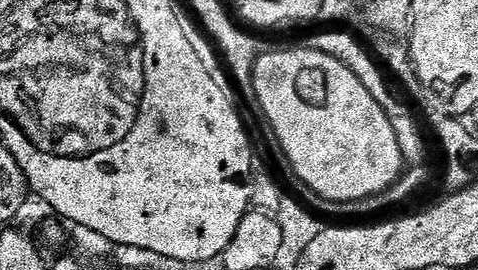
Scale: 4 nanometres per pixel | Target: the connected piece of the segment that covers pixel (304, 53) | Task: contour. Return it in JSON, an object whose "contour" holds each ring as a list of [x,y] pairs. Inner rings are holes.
{"contour":[[[306,45],[295,47],[292,51],[267,51],[265,53],[263,51],[255,60],[251,80],[255,87],[257,107],[263,110],[268,125],[272,127],[270,130],[275,134],[281,149],[284,151],[286,162],[291,163],[292,169],[295,170],[294,178],[303,181],[309,189],[315,190],[321,198],[327,199],[329,202],[351,202],[354,199],[365,199],[371,195],[381,194],[400,180],[400,176],[405,171],[405,164],[401,145],[397,141],[397,133],[393,129],[391,119],[383,112],[381,105],[377,105],[377,101],[373,101],[369,89],[365,89],[365,85],[361,85],[361,81],[357,81],[357,77],[341,61],[337,61],[320,51],[312,51]]]}

